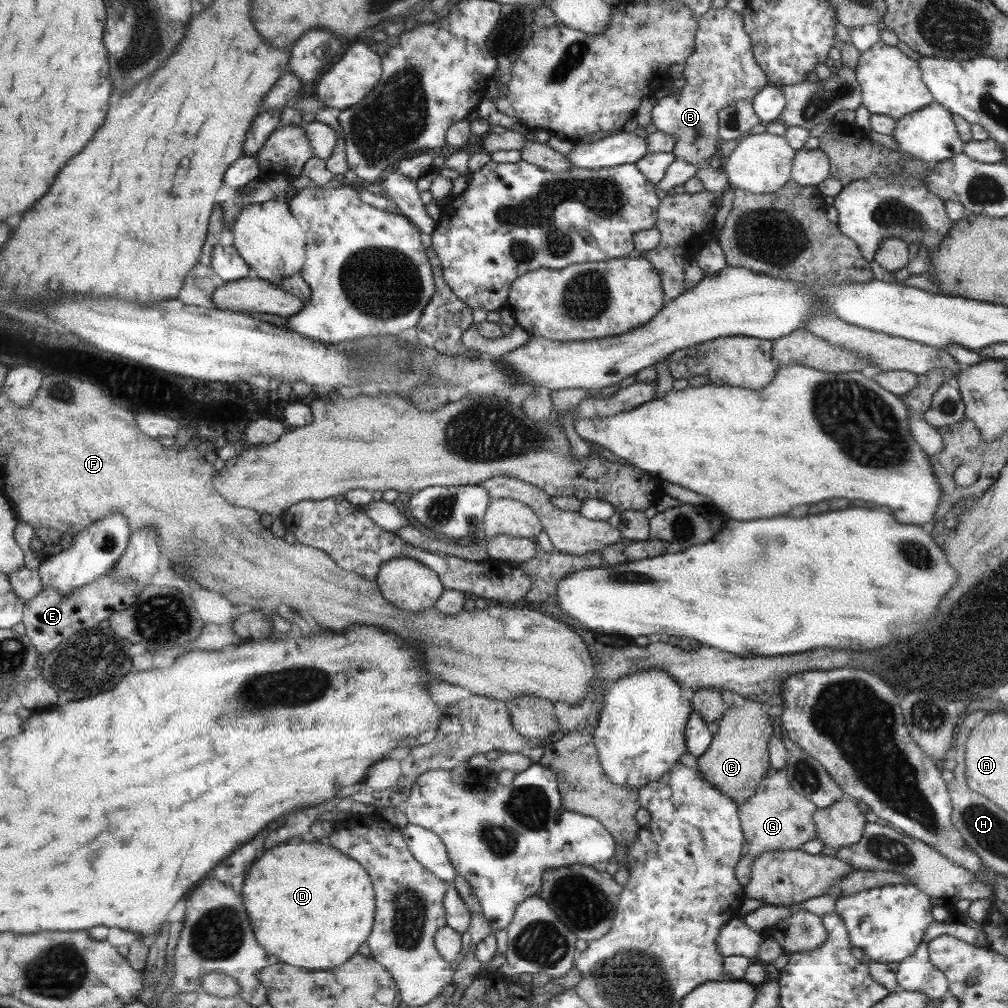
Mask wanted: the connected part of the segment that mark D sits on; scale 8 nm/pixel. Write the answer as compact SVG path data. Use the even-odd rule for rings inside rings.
M305 837L289 842L309 840L301 844L285 844L265 852L249 869L245 888L241 894L245 898L245 906L249 910L249 918L253 920L253 930L257 932L257 940L267 952L273 952L277 960L285 964L293 964L305 970L325 970L343 964L357 946L365 940L371 926L375 922L375 893L371 878L356 860L341 854L329 844Z

